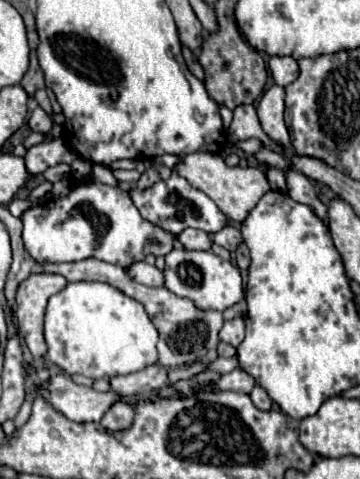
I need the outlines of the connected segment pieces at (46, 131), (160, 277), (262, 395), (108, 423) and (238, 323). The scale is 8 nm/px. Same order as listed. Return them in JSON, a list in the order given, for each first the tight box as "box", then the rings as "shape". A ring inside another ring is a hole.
[{"box":[28,107,52,139],"shape":[[[36,107],[28,119],[28,125],[34,133],[42,133],[46,139],[52,139],[52,119],[42,111],[42,107]]]},{"box":[126,261,164,287],"shape":[[[140,261],[140,263],[134,263],[132,267],[128,267],[126,271],[132,279],[136,279],[142,285],[164,287],[164,273],[156,265],[148,265],[148,263]]]},{"box":[250,385,272,411],"shape":[[[254,385],[252,393],[250,393],[250,399],[252,399],[252,403],[254,403],[258,409],[262,409],[262,411],[268,411],[268,409],[272,407],[272,399],[270,399],[268,393],[264,391],[264,387],[260,387],[260,385]]]},{"box":[100,401,134,431],"shape":[[[118,401],[110,407],[110,411],[100,421],[100,425],[108,431],[124,431],[132,427],[132,419],[134,419],[134,409],[128,403]]]},{"box":[220,317,244,347],"shape":[[[236,317],[236,319],[226,321],[220,331],[220,341],[230,343],[232,347],[238,347],[244,341],[244,319]]]}]

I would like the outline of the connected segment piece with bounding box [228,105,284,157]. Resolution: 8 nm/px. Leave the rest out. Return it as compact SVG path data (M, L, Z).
M240 105L234 109L234 119L228 131L228 137L234 141L242 141L242 139L260 139L262 147L268 151L274 151L278 155L284 157L284 151L278 143L274 143L272 139L268 139L268 135L264 135L256 109L254 105Z

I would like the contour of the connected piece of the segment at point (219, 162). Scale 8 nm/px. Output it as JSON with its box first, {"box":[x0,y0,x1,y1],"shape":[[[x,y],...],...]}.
{"box":[174,151,270,225],"shape":[[[198,151],[198,153],[186,155],[182,159],[182,163],[178,163],[174,167],[174,171],[178,175],[186,177],[192,187],[204,191],[234,225],[240,225],[248,217],[248,211],[252,211],[252,207],[256,207],[256,203],[260,201],[260,195],[266,195],[266,191],[270,191],[266,173],[262,169],[258,169],[258,167],[246,167],[246,169],[244,167],[226,167],[224,159],[218,153]]]}

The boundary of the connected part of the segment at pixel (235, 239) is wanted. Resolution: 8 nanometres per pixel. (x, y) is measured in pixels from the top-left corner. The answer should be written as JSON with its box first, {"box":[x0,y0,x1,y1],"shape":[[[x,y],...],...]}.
{"box":[214,225,244,253],"shape":[[[228,225],[228,227],[224,227],[222,231],[214,233],[214,243],[222,245],[222,247],[226,247],[230,253],[234,253],[234,251],[238,249],[238,245],[244,243],[244,239],[242,239],[242,235],[240,235],[240,231],[238,231],[236,227]]]}

